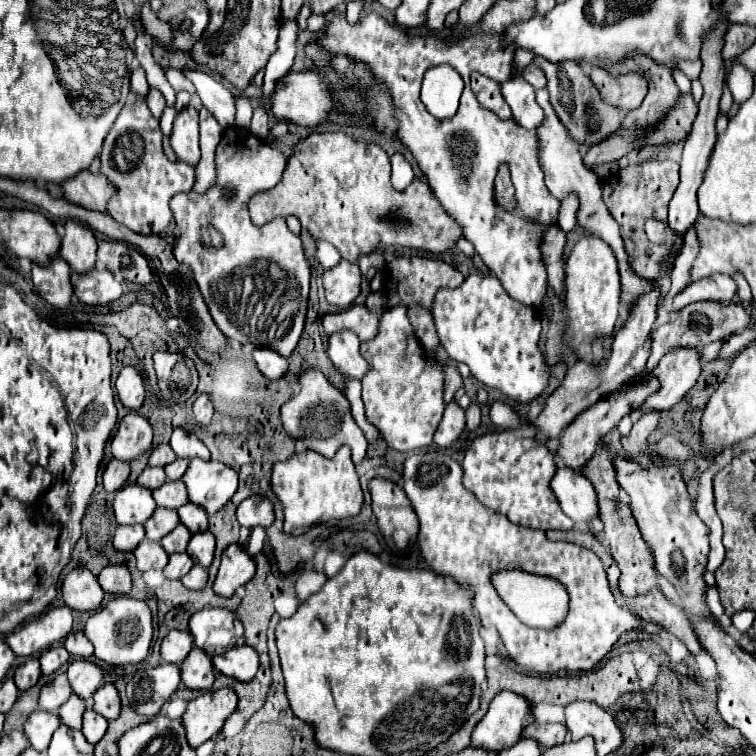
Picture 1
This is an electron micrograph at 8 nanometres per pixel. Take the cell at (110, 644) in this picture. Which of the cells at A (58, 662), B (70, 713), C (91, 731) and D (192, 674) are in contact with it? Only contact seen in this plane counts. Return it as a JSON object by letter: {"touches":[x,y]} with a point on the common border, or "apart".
{"A":"apart","B":"apart","C":"apart","D":"apart"}

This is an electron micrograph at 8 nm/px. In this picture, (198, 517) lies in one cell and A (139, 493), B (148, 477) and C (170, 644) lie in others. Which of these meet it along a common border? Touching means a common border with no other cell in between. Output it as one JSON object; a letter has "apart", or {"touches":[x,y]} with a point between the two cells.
{"A":"apart","B":"apart","C":"apart"}

